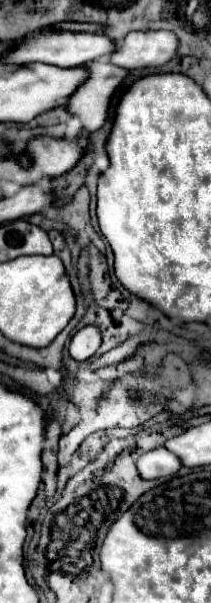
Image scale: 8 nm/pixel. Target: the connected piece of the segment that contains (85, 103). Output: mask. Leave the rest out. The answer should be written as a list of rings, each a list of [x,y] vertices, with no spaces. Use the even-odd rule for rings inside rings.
[[[88,62],[86,66],[90,66],[90,82],[86,82],[86,86],[82,86],[66,106],[80,118],[82,128],[94,132],[106,124],[112,96],[130,72],[126,68],[100,62]]]

